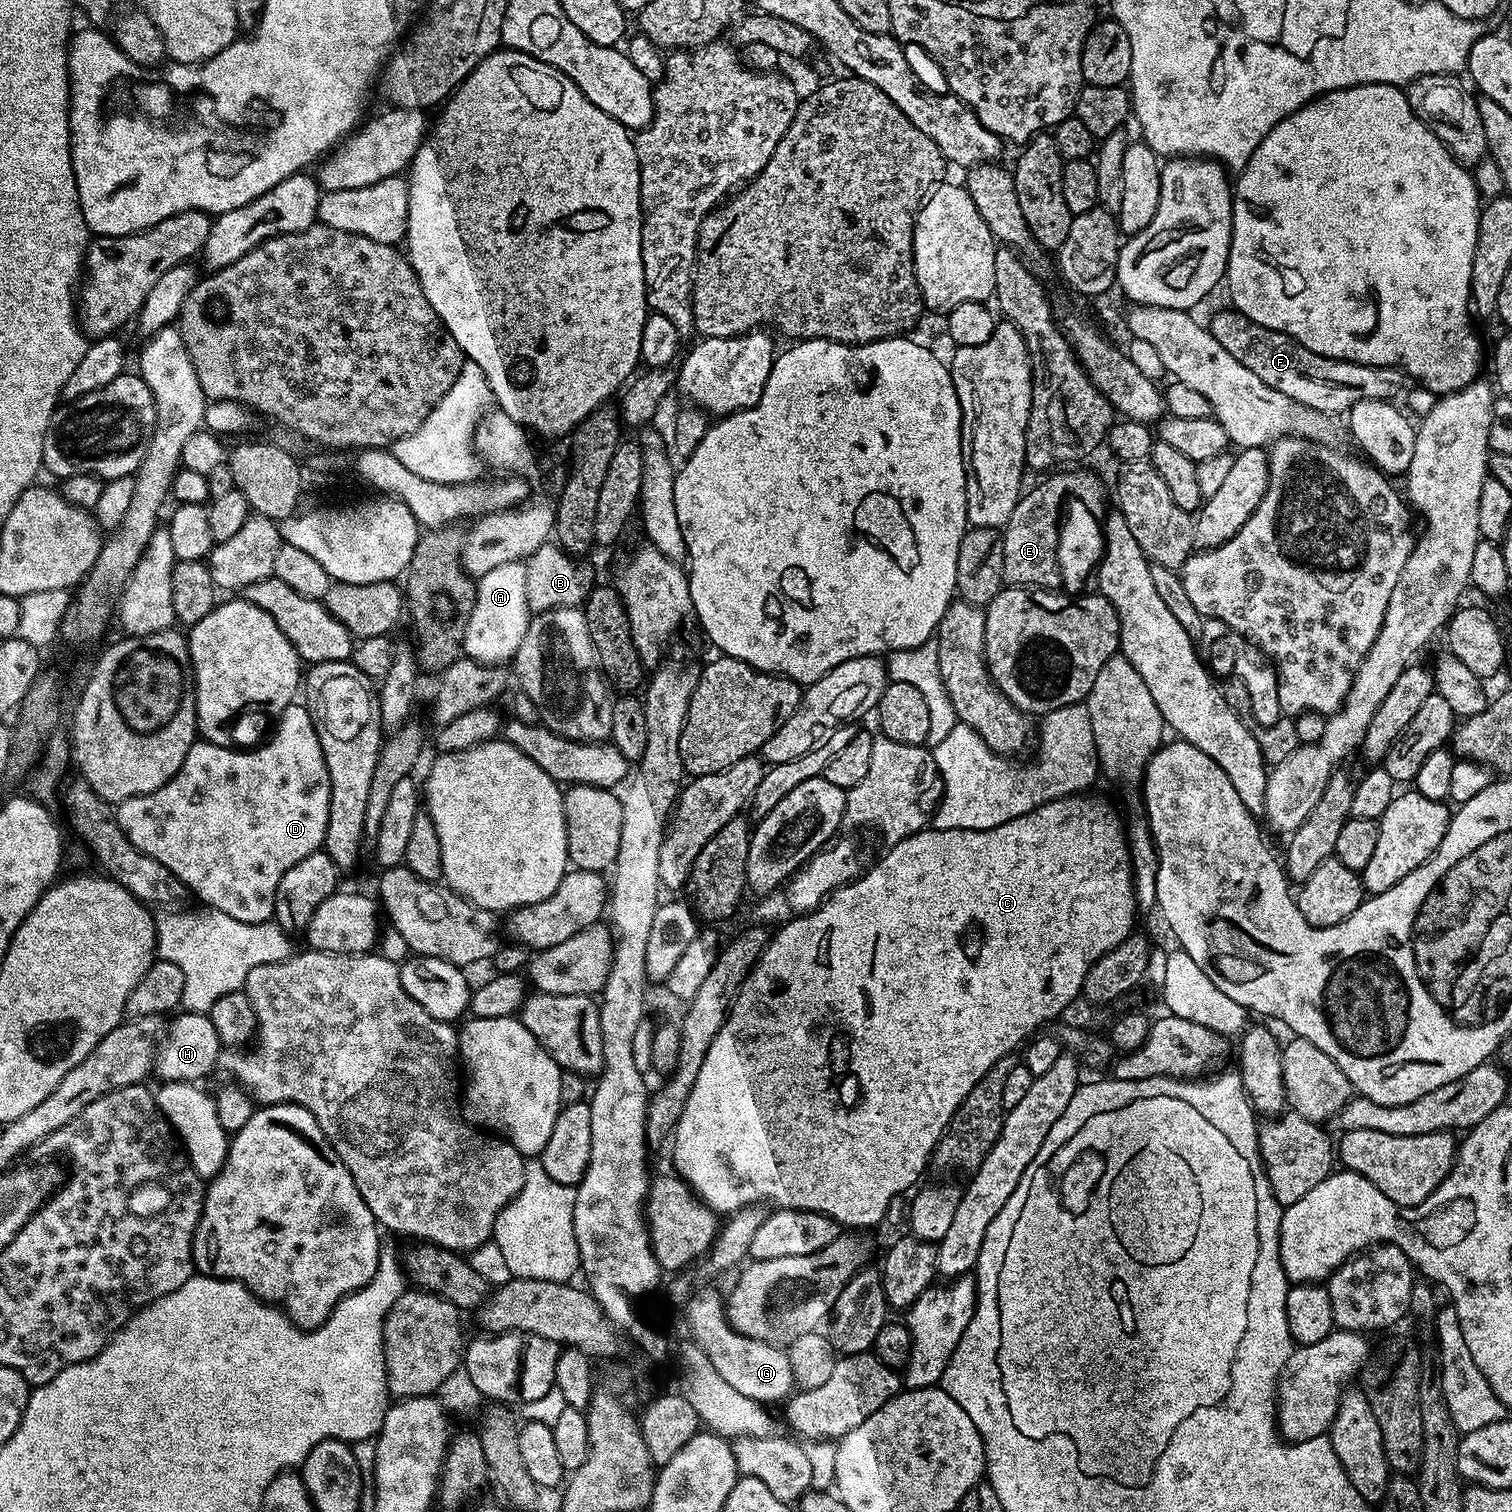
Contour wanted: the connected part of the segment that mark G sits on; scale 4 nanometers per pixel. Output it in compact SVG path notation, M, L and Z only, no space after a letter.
M704 1288L699 1292L700 1289L686 1304L686 1309L688 1308L688 1328L692 1331L690 1336L705 1352L707 1358L710 1358L711 1365L714 1366L715 1370L718 1370L718 1374L722 1376L723 1381L727 1385L734 1386L735 1390L748 1398L759 1400L763 1405L772 1406L775 1400L780 1400L779 1402L787 1401L788 1397L793 1395L795 1385L787 1351L782 1348L775 1348L773 1344L767 1344L765 1340L750 1338L733 1328L728 1321L725 1297L723 1295L719 1296L712 1288Z

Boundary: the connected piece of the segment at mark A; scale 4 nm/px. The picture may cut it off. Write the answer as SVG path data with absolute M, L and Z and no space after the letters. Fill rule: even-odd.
M506 562L475 581L476 597L466 622L463 655L480 664L504 666L526 638L530 613L526 606L526 570L521 562Z

